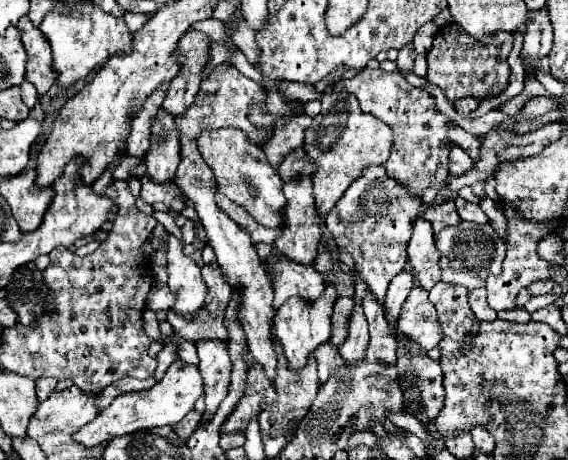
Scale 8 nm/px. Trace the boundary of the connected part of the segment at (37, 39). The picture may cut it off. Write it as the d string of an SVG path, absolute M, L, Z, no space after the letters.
M23 16L17 22L17 28L21 32L21 42L27 52L25 80L31 82L37 88L37 92L43 96L57 78L57 72L53 70L53 60L49 60L51 58L49 44L45 36L39 32L39 28L35 28L27 16Z

